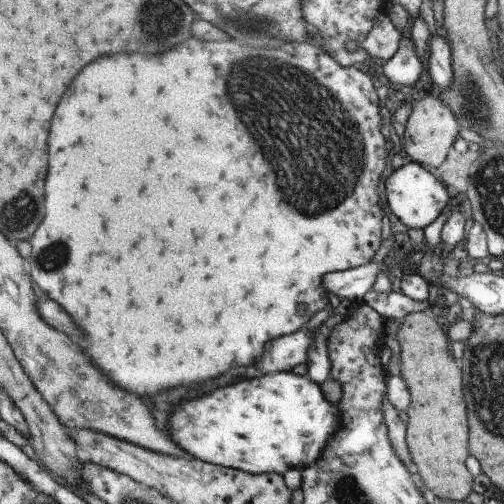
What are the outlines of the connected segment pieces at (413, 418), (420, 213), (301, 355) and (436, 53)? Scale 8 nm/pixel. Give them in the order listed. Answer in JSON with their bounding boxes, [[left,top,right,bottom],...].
[[397,311,475,502],[386,160,448,229],[256,326,322,374],[428,29,454,92]]

